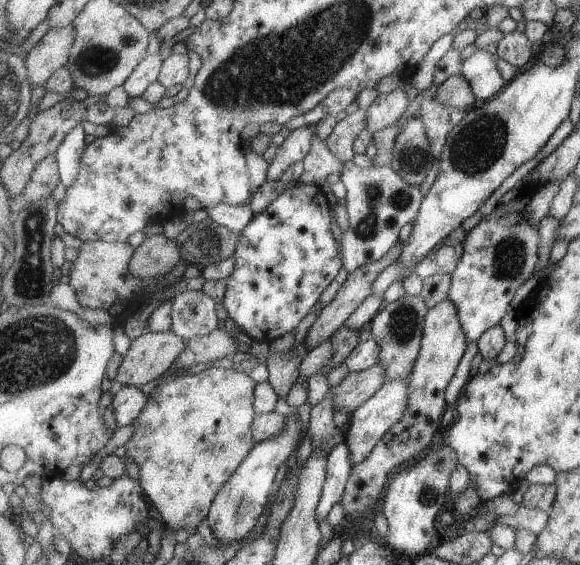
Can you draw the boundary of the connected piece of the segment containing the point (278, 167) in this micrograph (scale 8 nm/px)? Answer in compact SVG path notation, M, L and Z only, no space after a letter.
M301 126L292 131L283 145L278 147L277 155L269 165L268 179L280 183L281 176L291 165L302 162L309 155L316 134L312 126Z

